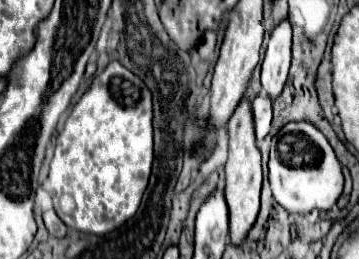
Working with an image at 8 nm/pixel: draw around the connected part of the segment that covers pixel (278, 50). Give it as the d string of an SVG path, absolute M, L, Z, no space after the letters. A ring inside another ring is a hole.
M283 20L271 34L263 68L261 68L261 84L263 92L275 100L287 82L291 64L291 24L289 20Z

